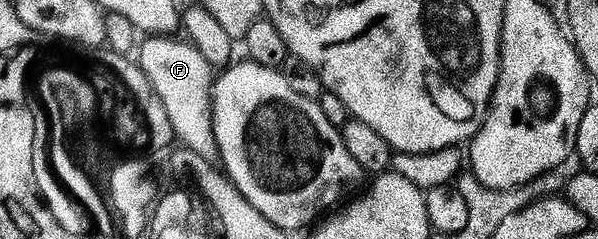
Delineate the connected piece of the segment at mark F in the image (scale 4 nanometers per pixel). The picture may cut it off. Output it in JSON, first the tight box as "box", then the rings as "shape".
{"box":[140,36,218,162],"shape":[[[147,36],[142,45],[140,64],[144,75],[148,75],[148,83],[160,95],[160,103],[164,103],[168,111],[168,119],[172,121],[173,136],[179,137],[181,144],[187,149],[196,151],[205,161],[213,162],[218,152],[218,144],[214,142],[214,119],[212,116],[212,94],[216,80],[212,62],[204,59],[200,51],[185,40],[174,41],[173,36]]]}

